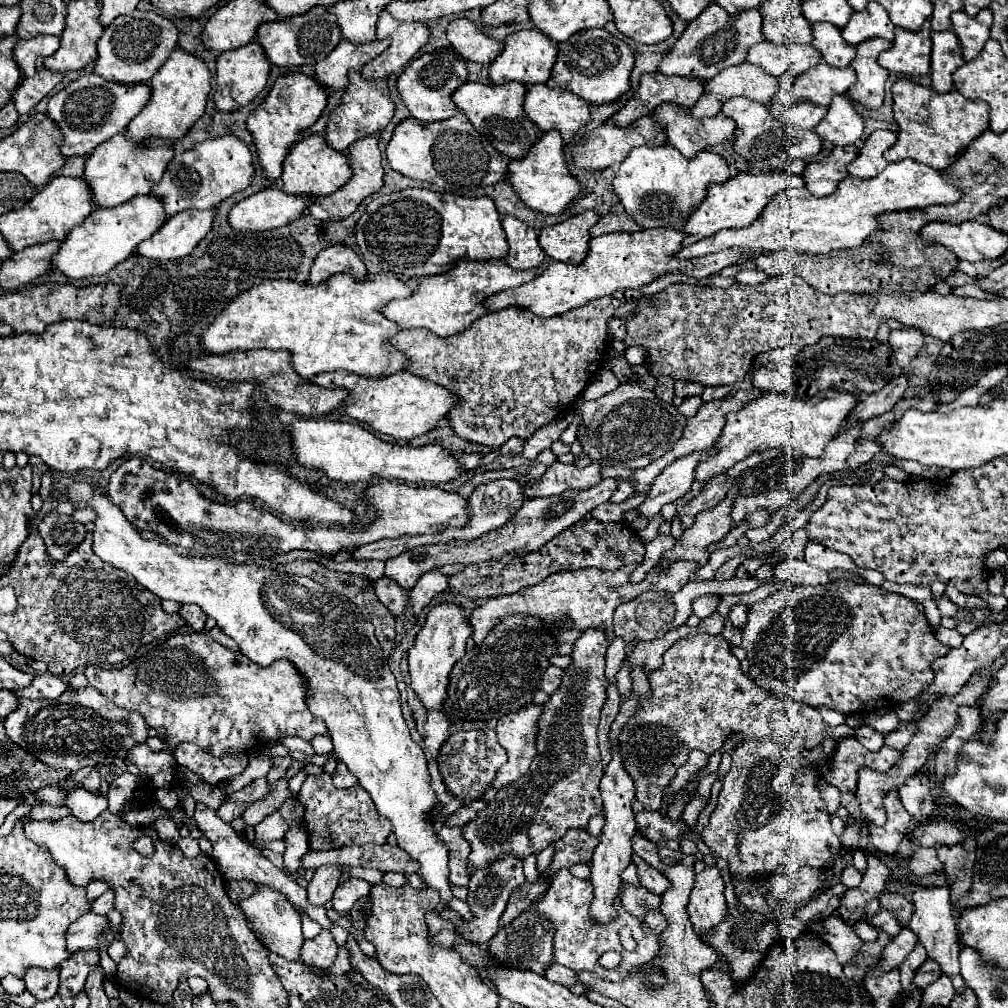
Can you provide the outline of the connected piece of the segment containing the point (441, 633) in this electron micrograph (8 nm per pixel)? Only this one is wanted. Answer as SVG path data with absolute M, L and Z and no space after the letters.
M439 604L431 608L431 612L427 614L425 626L417 634L415 644L407 654L411 688L421 700L425 710L443 710L443 702L449 686L449 672L453 670L453 664L457 664L457 660L465 656L469 636L471 636L471 628L463 608L455 604Z

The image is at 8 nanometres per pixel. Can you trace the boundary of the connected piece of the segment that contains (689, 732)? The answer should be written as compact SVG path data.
M695 634L687 640L681 638L663 654L663 666L649 674L649 686L651 696L639 700L637 712L619 734L623 768L635 782L635 798L649 812L661 810L663 790L693 748L713 754L729 734L741 734L743 740L777 740L783 748L797 752L813 750L825 736L835 740L855 736L855 728L845 724L831 728L817 710L795 702L785 704L773 698L771 692L755 686L741 672L739 660L731 654L729 642L723 636Z

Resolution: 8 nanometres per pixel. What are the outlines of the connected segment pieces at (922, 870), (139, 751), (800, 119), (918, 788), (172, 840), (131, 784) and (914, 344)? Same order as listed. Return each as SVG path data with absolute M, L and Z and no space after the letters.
M919 846L917 854L911 858L909 868L913 874L917 876L925 876L925 874L935 874L943 870L943 864L937 860L937 850L935 848L925 848Z
M139 744L139 746L131 748L129 758L139 768L139 774L143 774L143 776L153 776L161 770L171 770L175 766L175 758L167 748L153 752L147 744Z
M799 102L795 106L783 108L779 118L789 126L813 130L825 114L827 114L827 106L817 106L817 104L811 104L811 102Z
M921 774L911 776L905 782L905 786L899 790L899 798L901 798L905 810L915 820L923 822L923 820L929 820L933 816L935 804L931 798L931 784L925 776L921 776Z
M159 818L151 828L159 834L161 840L165 840L169 844L177 844L177 840L179 840L179 828L173 822L173 818Z
M121 772L117 776L113 776L109 792L107 792L107 800L109 800L109 812L123 816L123 806L127 800L131 800L135 786L143 784L143 780L131 772Z
M903 328L893 330L889 336L889 344L893 348L893 356L901 368L905 368L925 344L925 334L917 328Z

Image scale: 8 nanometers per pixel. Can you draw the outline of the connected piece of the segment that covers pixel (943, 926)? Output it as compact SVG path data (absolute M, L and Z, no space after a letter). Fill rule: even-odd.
M913 886L911 900L915 904L915 912L913 912L909 928L917 934L919 942L925 946L927 956L939 964L941 974L951 976L956 993L963 992L965 982L959 974L959 952L961 952L961 946L959 946L959 938L957 938L957 920L951 914L949 888L947 886L941 886L941 888Z

